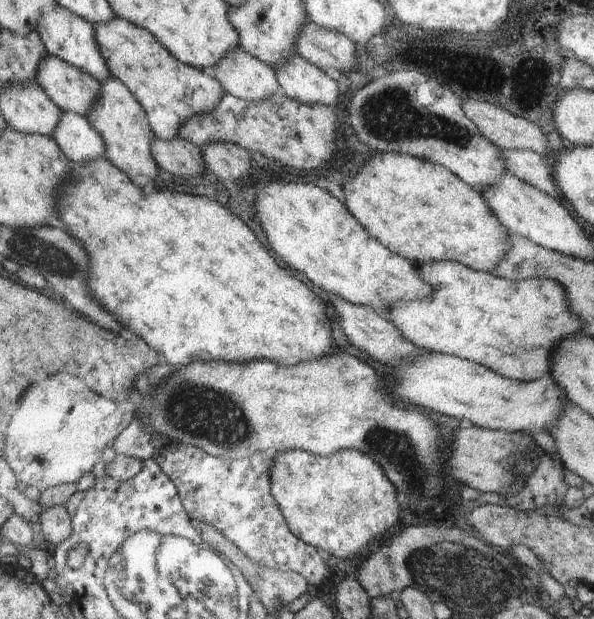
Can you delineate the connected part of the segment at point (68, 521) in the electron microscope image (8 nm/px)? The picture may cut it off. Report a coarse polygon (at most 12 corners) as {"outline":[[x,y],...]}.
{"outline":[[66,506],[44,508],[41,533],[57,547],[73,533]]}

